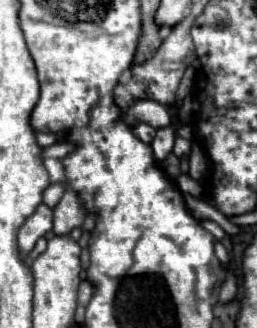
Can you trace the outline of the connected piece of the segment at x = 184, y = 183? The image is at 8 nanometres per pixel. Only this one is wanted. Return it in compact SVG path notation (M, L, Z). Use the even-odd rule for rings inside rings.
M181 175L181 177L177 179L177 183L179 183L179 187L181 187L183 193L189 193L189 195L193 195L193 197L201 197L201 195L203 195L201 183L195 181L195 179L191 179L189 175Z

